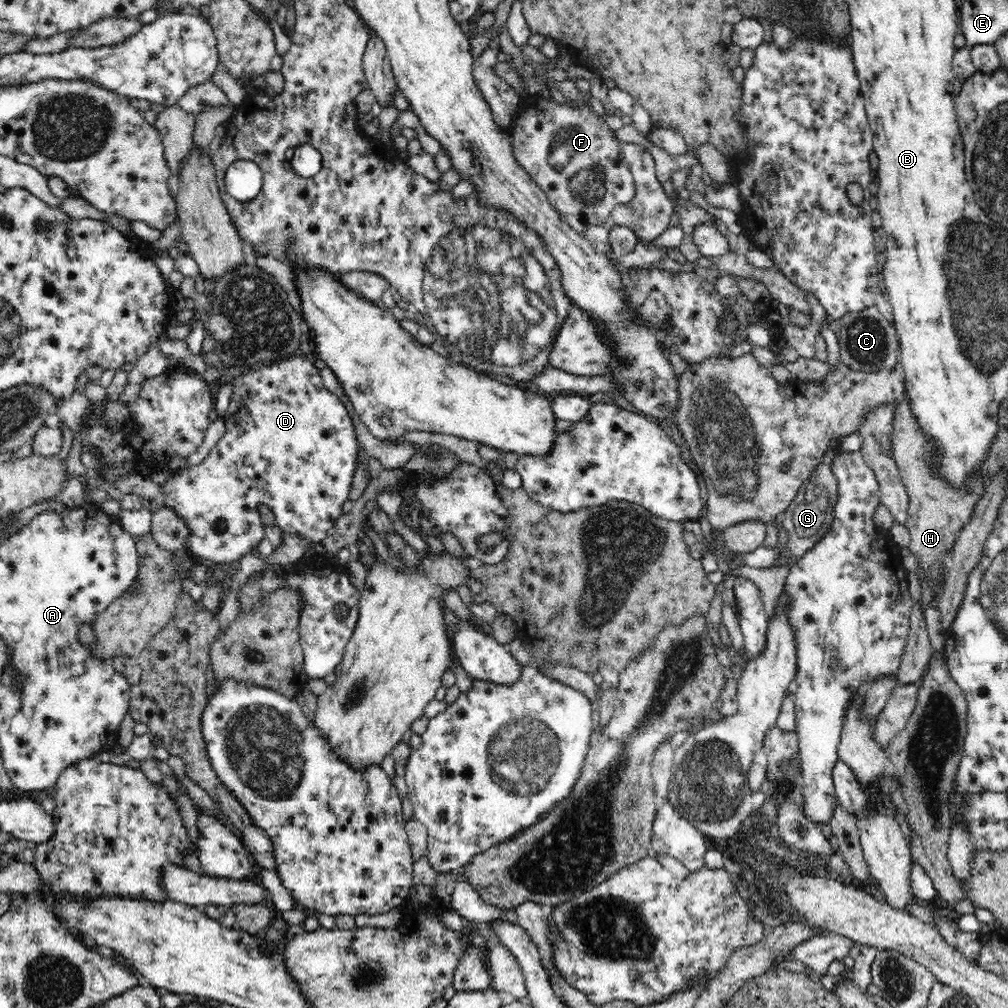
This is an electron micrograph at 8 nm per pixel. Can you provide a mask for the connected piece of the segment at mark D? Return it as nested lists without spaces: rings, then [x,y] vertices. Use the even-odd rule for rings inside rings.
[[[294,354],[294,356],[285,359],[280,363],[273,363],[271,366],[260,366],[258,370],[249,371],[247,374],[241,375],[236,381],[232,382],[233,395],[229,407],[222,417],[226,425],[226,433],[206,458],[197,465],[180,470],[179,473],[172,474],[172,478],[160,485],[160,498],[164,498],[163,504],[159,503],[157,507],[168,507],[176,511],[176,516],[184,521],[184,525],[188,525],[188,548],[192,554],[208,558],[216,564],[226,564],[226,562],[236,562],[240,560],[244,554],[248,554],[252,548],[257,548],[256,544],[266,537],[262,530],[261,522],[262,514],[260,506],[266,506],[270,510],[270,515],[276,520],[282,532],[290,534],[298,534],[313,544],[321,544],[322,540],[328,536],[328,531],[336,524],[338,517],[342,515],[342,504],[348,499],[350,494],[350,484],[354,478],[354,470],[358,463],[358,450],[361,445],[358,441],[357,428],[354,428],[354,421],[346,409],[346,405],[340,400],[340,397],[330,392],[320,377],[318,362],[314,362],[309,354]],[[216,522],[224,522],[224,532],[216,530]]]

